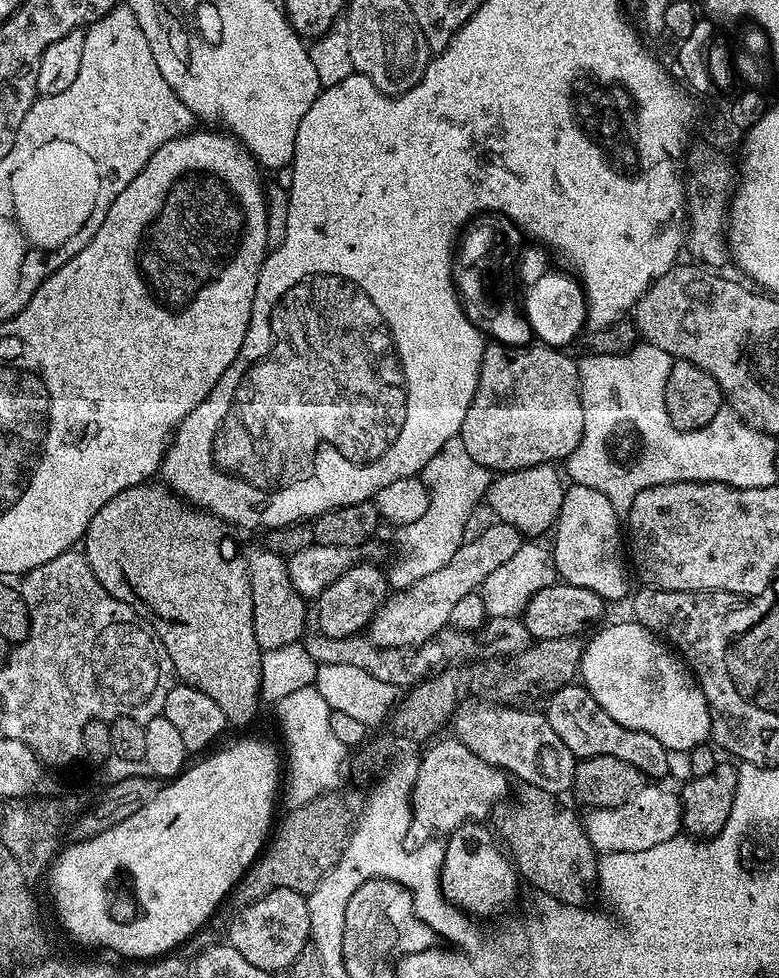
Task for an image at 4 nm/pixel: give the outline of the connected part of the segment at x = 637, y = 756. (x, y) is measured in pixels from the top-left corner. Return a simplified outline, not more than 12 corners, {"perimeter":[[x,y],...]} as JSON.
{"perimeter":[[583,683],[547,700],[550,726],[577,758],[622,758],[668,776],[658,738],[614,722]]}

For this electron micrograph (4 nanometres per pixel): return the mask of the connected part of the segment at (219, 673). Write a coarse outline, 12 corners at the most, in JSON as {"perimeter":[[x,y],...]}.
{"perimeter":[[163,482],[82,553],[229,725],[262,707],[248,562]]}

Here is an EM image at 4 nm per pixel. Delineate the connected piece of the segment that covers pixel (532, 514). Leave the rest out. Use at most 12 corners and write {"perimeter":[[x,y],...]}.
{"perimeter":[[555,465],[499,473],[484,499],[503,524],[540,538],[566,486]]}

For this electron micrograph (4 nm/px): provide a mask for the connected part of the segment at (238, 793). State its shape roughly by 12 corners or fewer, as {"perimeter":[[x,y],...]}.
{"perimeter":[[240,740],[51,864],[62,927],[160,958],[274,828],[282,756]]}

